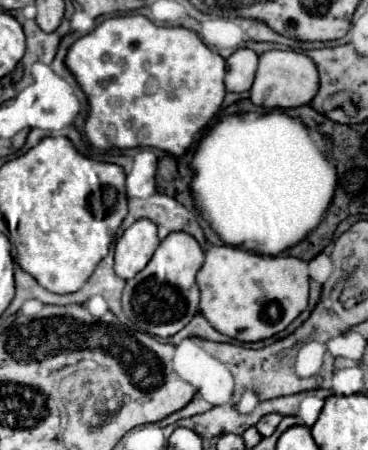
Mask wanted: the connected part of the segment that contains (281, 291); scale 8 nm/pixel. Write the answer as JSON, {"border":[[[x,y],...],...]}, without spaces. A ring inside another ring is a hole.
{"border":[[[223,244],[207,250],[205,264],[197,274],[197,286],[201,290],[199,310],[217,332],[239,342],[257,342],[283,332],[307,308],[309,268],[307,262],[293,256],[261,256]]]}

